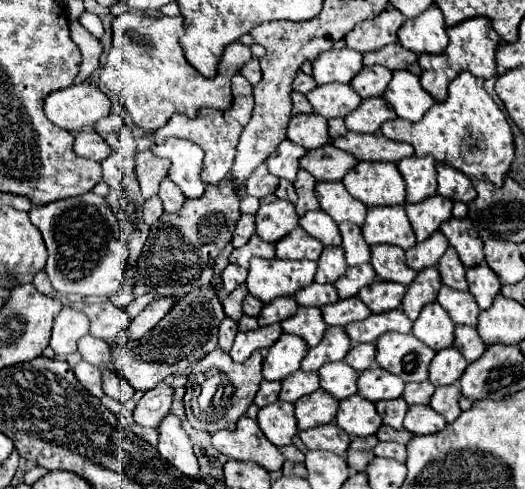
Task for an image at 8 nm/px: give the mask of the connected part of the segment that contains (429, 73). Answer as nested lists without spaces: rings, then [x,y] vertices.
[[[474,17],[468,19],[456,27],[448,29],[448,37],[450,43],[444,51],[444,55],[420,55],[418,65],[422,69],[420,75],[420,83],[422,87],[436,99],[436,101],[444,101],[448,95],[448,83],[460,73],[460,71],[470,71],[476,77],[482,79],[490,79],[496,75],[496,49],[500,45],[500,37],[496,35],[496,31],[492,29],[492,25],[488,23],[488,19],[484,17]]]

